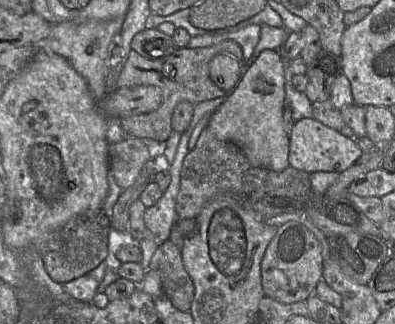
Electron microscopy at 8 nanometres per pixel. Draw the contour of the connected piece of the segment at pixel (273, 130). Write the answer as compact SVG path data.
M277 50L262 51L230 91L225 102L212 114L209 128L221 141L228 141L240 148L254 167L281 172L290 167L289 135L285 130L284 101L285 61Z

